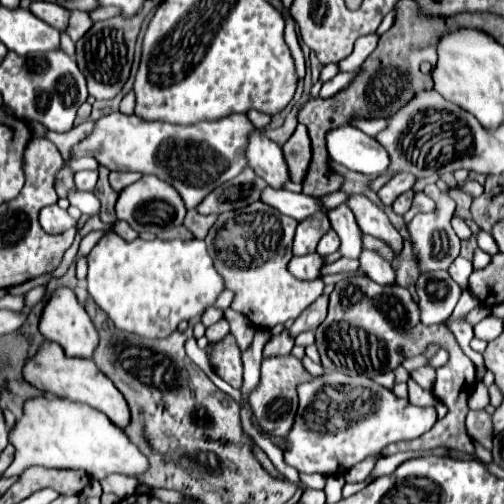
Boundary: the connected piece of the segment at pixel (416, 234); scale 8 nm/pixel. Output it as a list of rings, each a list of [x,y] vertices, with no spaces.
[[[434,185],[428,187],[428,195],[438,203],[438,209],[432,215],[416,215],[410,223],[406,223],[406,231],[408,231],[410,243],[412,243],[412,253],[418,259],[418,271],[420,273],[448,269],[450,263],[460,253],[460,239],[450,225],[450,219],[454,215],[454,207],[456,207],[454,201],[448,195],[442,195]]]

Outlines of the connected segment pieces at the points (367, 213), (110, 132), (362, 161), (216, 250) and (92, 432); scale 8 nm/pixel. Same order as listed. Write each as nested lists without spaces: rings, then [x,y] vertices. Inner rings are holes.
[[[350,195],[348,199],[348,207],[354,211],[356,221],[362,229],[362,233],[372,235],[380,241],[384,241],[394,253],[402,253],[402,235],[392,227],[392,223],[388,221],[388,217],[384,215],[384,211],[374,205],[368,197],[364,195]]]
[[[116,111],[96,121],[94,133],[72,149],[70,159],[94,157],[110,171],[156,175],[176,187],[188,209],[196,209],[212,189],[234,179],[248,165],[244,149],[252,129],[254,125],[246,115],[228,115],[220,121],[198,121],[196,125],[172,125],[166,121],[144,121],[136,115]]]
[[[344,125],[326,135],[326,149],[332,161],[370,177],[378,177],[388,167],[388,153],[360,129]]]
[[[256,201],[240,211],[222,213],[206,235],[206,247],[214,261],[214,269],[224,279],[224,287],[234,293],[230,307],[248,317],[256,329],[272,329],[278,323],[294,321],[324,291],[322,279],[300,281],[286,269],[292,257],[296,225],[296,219]]]
[[[48,395],[24,401],[22,417],[18,417],[8,431],[8,443],[14,445],[16,453],[14,463],[4,477],[20,475],[34,465],[48,469],[84,469],[92,479],[102,479],[110,473],[140,475],[148,469],[148,459],[102,411],[84,403],[68,401],[66,397]]]

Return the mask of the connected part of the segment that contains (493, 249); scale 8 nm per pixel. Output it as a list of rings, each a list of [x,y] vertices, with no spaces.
[[[480,229],[480,231],[478,231],[478,235],[476,235],[476,241],[478,241],[478,245],[480,245],[480,249],[482,249],[482,251],[486,251],[486,253],[490,253],[490,255],[498,253],[498,247],[496,247],[496,243],[492,241],[490,233],[484,233],[484,231]]]

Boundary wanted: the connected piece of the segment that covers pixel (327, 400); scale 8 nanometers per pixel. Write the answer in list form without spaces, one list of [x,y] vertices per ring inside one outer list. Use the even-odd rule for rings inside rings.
[[[322,373],[312,381],[298,385],[298,411],[296,421],[286,435],[284,463],[294,467],[298,473],[320,473],[328,475],[344,475],[350,467],[364,461],[372,453],[380,453],[386,445],[404,439],[416,439],[424,435],[436,423],[434,407],[416,407],[408,399],[396,397],[390,389],[374,383],[368,377],[348,377],[344,373]]]

